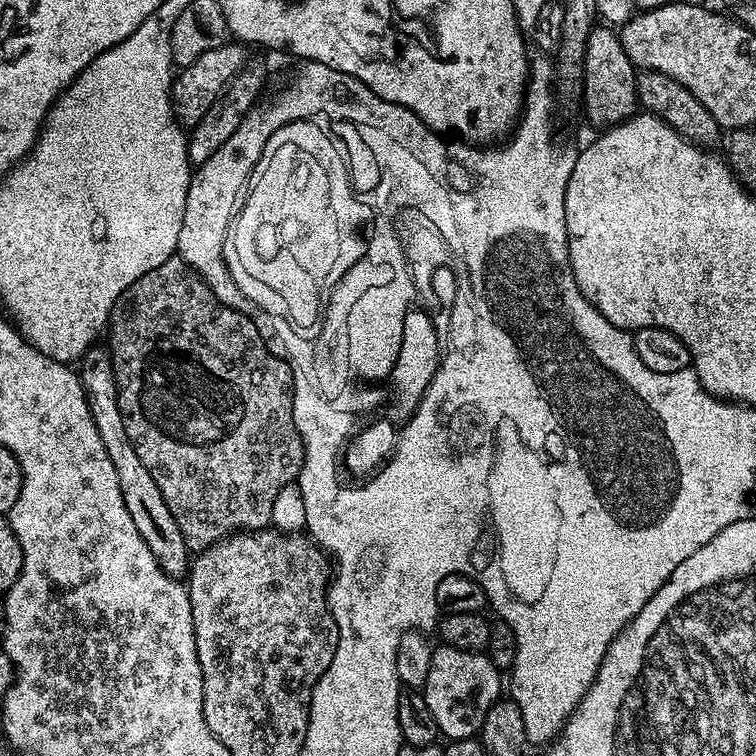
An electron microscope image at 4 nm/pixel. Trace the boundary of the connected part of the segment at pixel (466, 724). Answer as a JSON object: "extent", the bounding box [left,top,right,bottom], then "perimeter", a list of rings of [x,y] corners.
{"extent":[422,646,501,741],"perimeter":[[[447,646],[433,647],[430,674],[426,674],[422,691],[426,706],[430,706],[430,714],[434,714],[434,722],[440,733],[447,736],[448,732],[449,741],[473,739],[486,718],[486,710],[490,710],[490,706],[501,699],[500,676],[501,669],[495,668],[484,652]]]}

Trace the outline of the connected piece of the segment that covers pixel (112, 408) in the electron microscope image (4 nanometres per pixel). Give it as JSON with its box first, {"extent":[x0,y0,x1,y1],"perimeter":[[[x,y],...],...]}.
{"extent":[78,347,190,578],"perimeter":[[[107,347],[89,348],[78,361],[78,375],[86,394],[86,402],[90,406],[94,426],[98,426],[98,434],[102,437],[102,444],[106,446],[106,454],[110,454],[110,462],[114,462],[114,470],[118,473],[118,486],[122,486],[122,502],[126,502],[126,510],[130,510],[130,518],[134,518],[134,526],[138,526],[138,534],[142,534],[142,542],[150,546],[150,554],[154,554],[158,566],[162,566],[165,574],[177,578],[187,577],[190,571],[190,550],[186,546],[186,538],[182,538],[182,530],[178,530],[178,522],[174,522],[174,514],[170,514],[170,506],[166,506],[162,490],[158,490],[154,478],[150,478],[150,470],[142,466],[142,458],[138,458],[138,453],[126,434],[122,410],[118,410],[112,354]]]}

